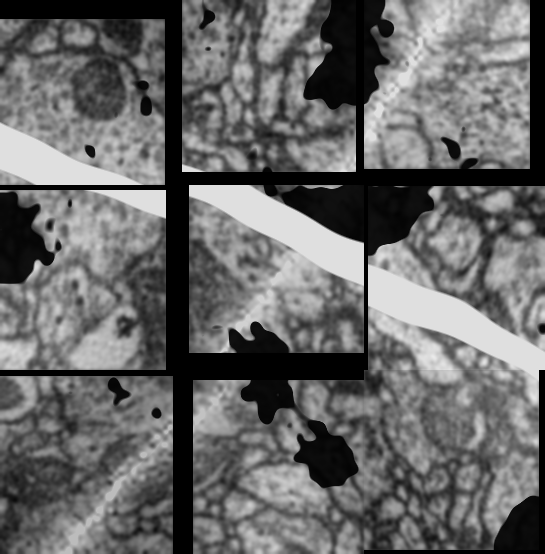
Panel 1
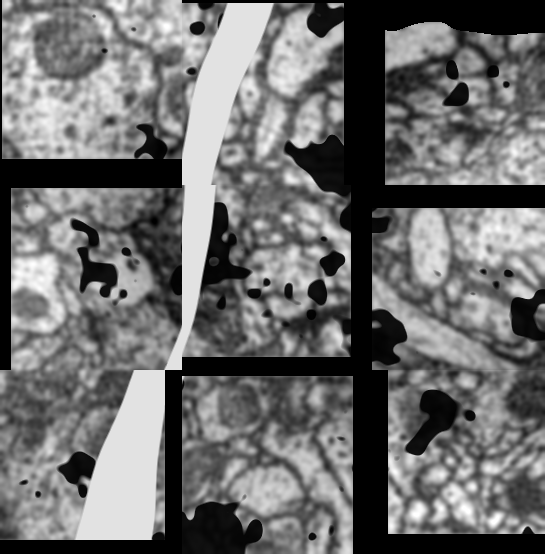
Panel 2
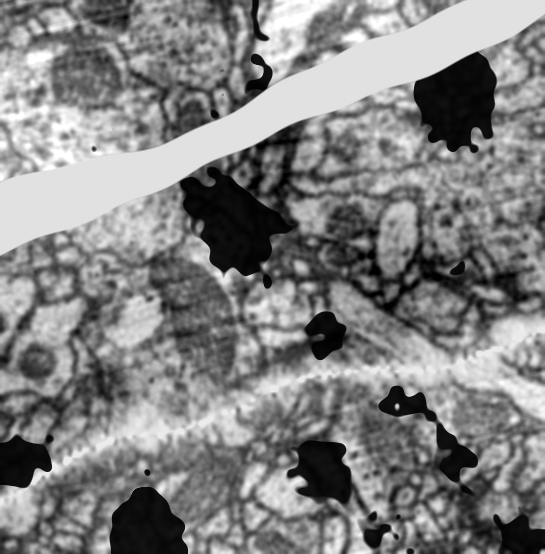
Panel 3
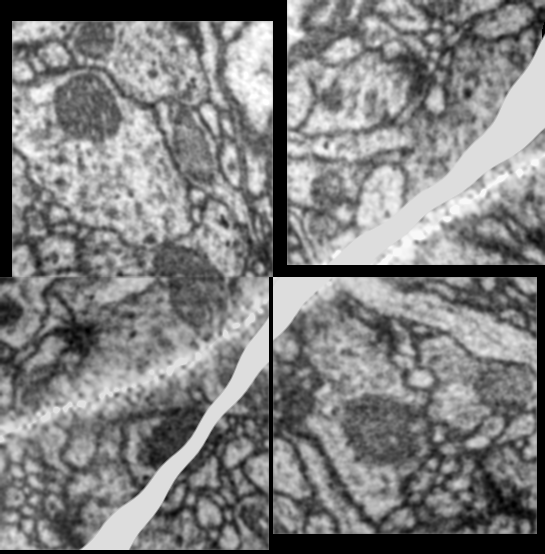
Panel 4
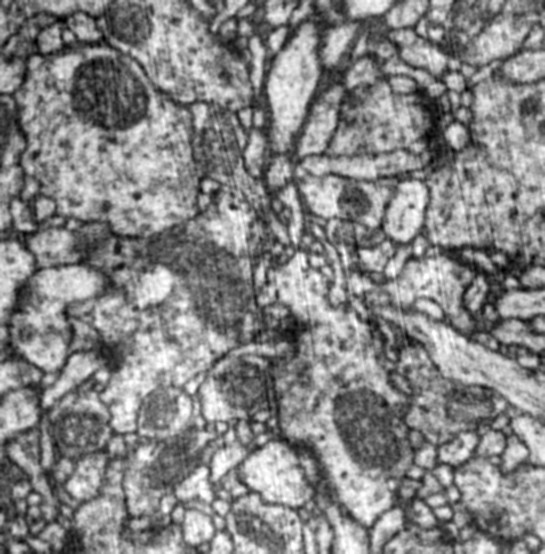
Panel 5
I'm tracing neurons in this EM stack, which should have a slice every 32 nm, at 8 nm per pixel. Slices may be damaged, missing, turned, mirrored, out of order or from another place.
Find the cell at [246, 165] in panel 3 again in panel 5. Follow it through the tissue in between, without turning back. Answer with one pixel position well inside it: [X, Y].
[255, 155]

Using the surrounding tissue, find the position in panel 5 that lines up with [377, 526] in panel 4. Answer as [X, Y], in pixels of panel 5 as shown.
[367, 526]

